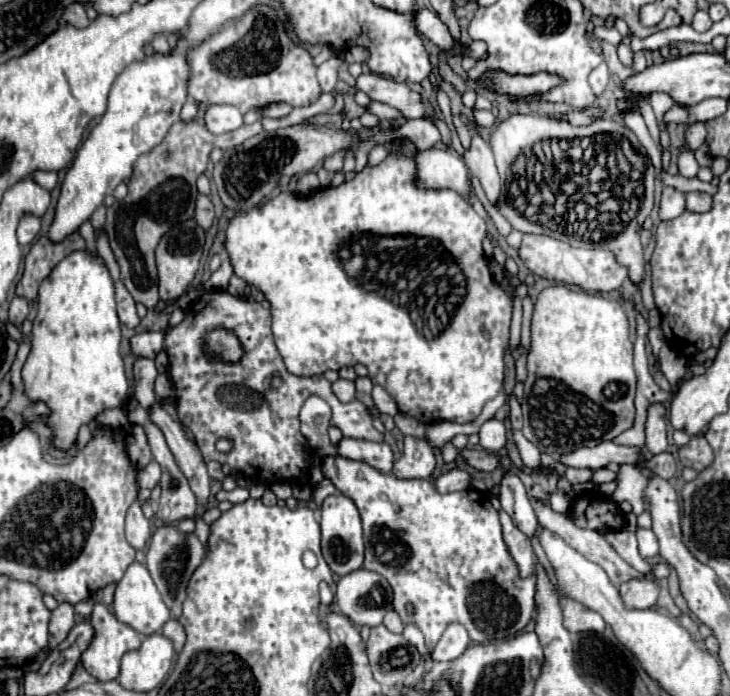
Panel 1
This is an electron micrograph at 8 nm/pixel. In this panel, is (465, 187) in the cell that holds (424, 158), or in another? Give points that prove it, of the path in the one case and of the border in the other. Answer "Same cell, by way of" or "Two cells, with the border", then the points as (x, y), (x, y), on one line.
Same cell, by way of (448, 168)

